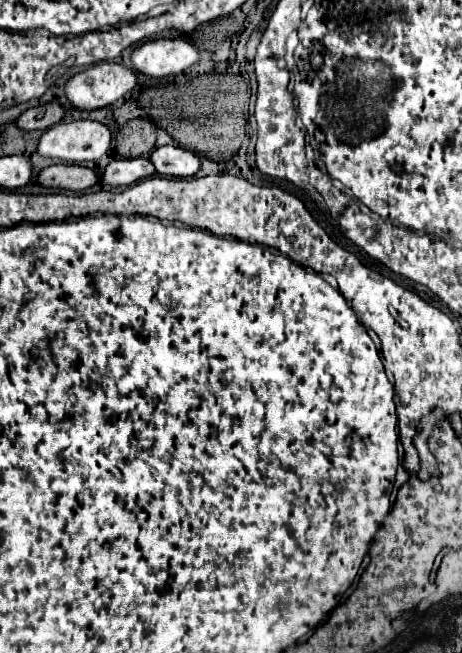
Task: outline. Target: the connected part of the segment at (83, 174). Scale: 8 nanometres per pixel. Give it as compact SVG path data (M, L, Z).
M73 164L47 166L37 174L39 186L71 190L71 192L81 192L85 188L95 186L97 182L99 182L99 176L93 170L85 166L73 166Z

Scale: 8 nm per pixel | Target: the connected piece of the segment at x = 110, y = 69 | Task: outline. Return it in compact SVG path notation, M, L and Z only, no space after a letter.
M103 62L71 76L65 82L65 96L73 110L91 112L113 104L135 84L137 72L117 62Z

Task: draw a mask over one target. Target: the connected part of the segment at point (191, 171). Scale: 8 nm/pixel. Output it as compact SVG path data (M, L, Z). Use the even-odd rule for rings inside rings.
M181 146L155 148L149 160L153 162L157 174L161 176L189 178L189 176L195 176L199 170L199 158Z

